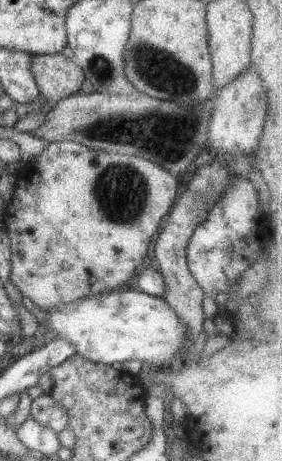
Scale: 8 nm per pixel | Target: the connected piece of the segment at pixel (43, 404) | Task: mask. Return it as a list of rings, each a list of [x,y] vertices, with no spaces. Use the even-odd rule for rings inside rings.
[[[44,394],[32,401],[30,418],[34,419],[40,426],[48,428],[57,433],[67,429],[69,423],[68,411],[61,407],[49,394]]]

